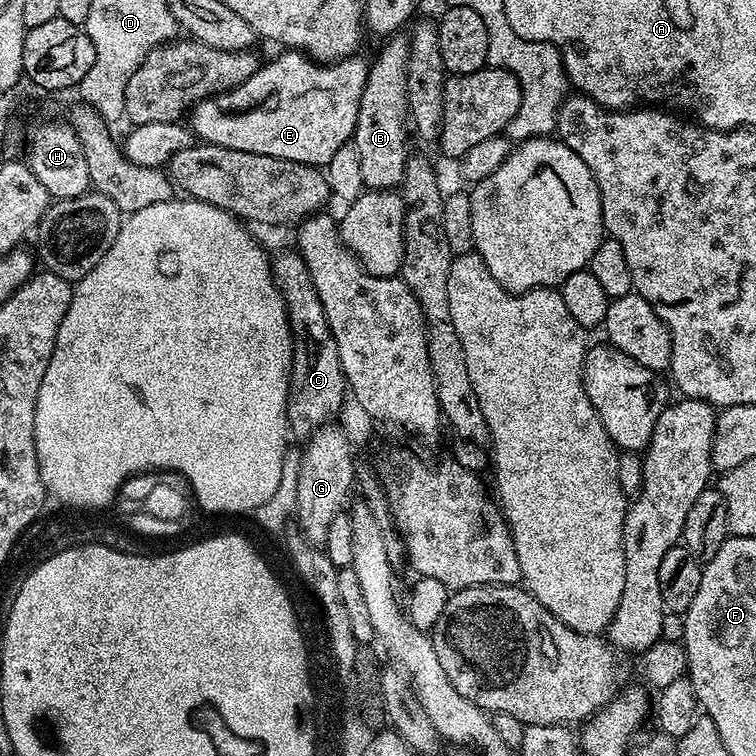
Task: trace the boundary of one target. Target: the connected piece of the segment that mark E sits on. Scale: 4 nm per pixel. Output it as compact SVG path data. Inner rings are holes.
M284 50L281 53L269 64L261 63L256 73L236 88L217 92L215 96L200 101L191 109L190 127L206 144L226 146L230 150L246 150L250 154L266 154L270 158L282 158L290 162L327 166L338 148L355 137L369 61L364 61L363 55L357 54L334 64L321 64L299 50Z

